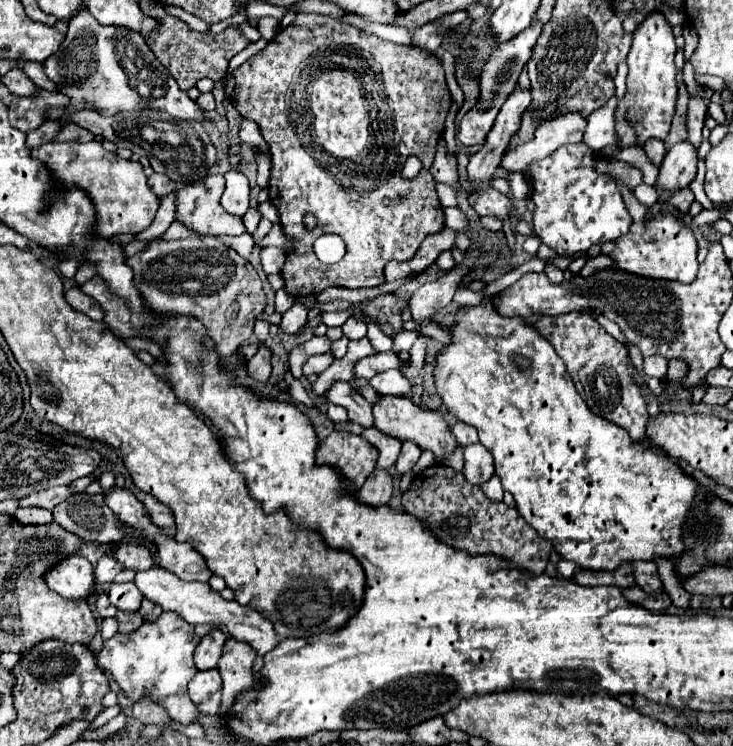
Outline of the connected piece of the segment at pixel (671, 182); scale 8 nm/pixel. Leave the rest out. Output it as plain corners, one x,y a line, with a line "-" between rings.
679,142
663,158
663,164
659,166
659,178
657,188
659,190
681,190
691,184
691,180
697,174
697,150
691,142

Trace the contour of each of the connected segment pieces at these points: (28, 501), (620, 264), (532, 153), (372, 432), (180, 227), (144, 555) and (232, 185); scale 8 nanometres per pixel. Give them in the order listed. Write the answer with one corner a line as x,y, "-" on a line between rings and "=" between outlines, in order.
55,486
49,490
39,490
39,492
31,492
25,498
19,500
19,506
39,506
39,508
47,508
53,510
59,502
63,502
65,498
69,498
73,492
69,486
=
617,182
621,196
625,198
625,206
633,218
633,226
629,234
615,240
615,248
609,254
613,260
611,270
621,270
627,274
637,274
641,278
657,278
657,280
677,280
689,284
697,276
697,240
693,232
679,222
679,218
671,212
659,212
647,218
649,208
637,202
633,190
621,182
=
567,114
553,118
549,122
541,122
537,126
537,134
533,134
533,142
525,142
525,146
517,146
513,154
503,154
499,168
511,172
529,172
529,166
557,150
559,146
581,142
587,122
581,114
=
377,428
363,430
361,438
365,438
369,444
373,444
379,450
379,460
377,460
379,468
389,468
395,464
399,450
401,450
401,442
397,438
381,434
=
176,220
171,224
171,226
167,229
167,232
163,234
162,238
165,240
177,240
183,239
191,236
199,236
203,237
196,232
193,232
191,229
187,228
181,222
177,222
=
119,542
117,546
113,546
111,552
119,562
123,562
125,568
131,568
135,572
141,570
149,570
153,566
153,558
149,548
139,546
139,544
129,544
129,542
=
237,170
227,172
225,180
227,180
227,188
221,196
221,206
229,214
245,216
245,212
249,210
249,180

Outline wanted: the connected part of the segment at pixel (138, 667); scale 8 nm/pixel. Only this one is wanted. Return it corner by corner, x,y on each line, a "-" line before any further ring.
163,612
157,620
143,622
131,634
117,632
113,638
109,638
99,652
97,664
101,670
107,670
111,674
111,678
119,684
121,692
131,702
149,698
163,706
175,722
187,726
199,718
197,706
187,694
187,684
197,674
193,662
193,652
197,644
199,638
195,636
189,622
185,622
179,614

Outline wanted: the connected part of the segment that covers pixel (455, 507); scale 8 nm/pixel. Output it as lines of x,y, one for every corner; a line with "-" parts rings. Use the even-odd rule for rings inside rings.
429,466
415,476
411,488
401,498
403,510
419,518
433,536
455,548
465,550
471,556
495,554
503,560
515,562
517,566
537,574
545,572
551,554
551,542
541,538
517,512
515,506
489,500
479,486
465,480
463,472
455,472
449,466

